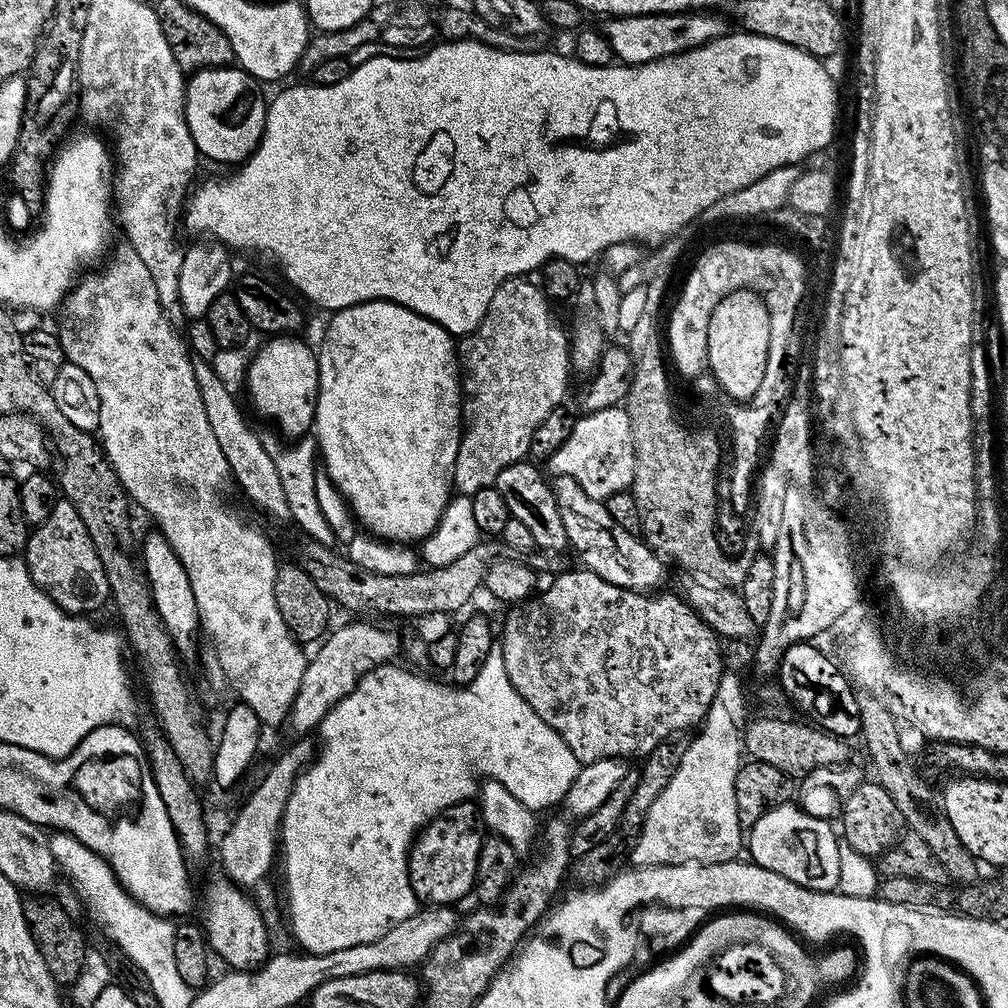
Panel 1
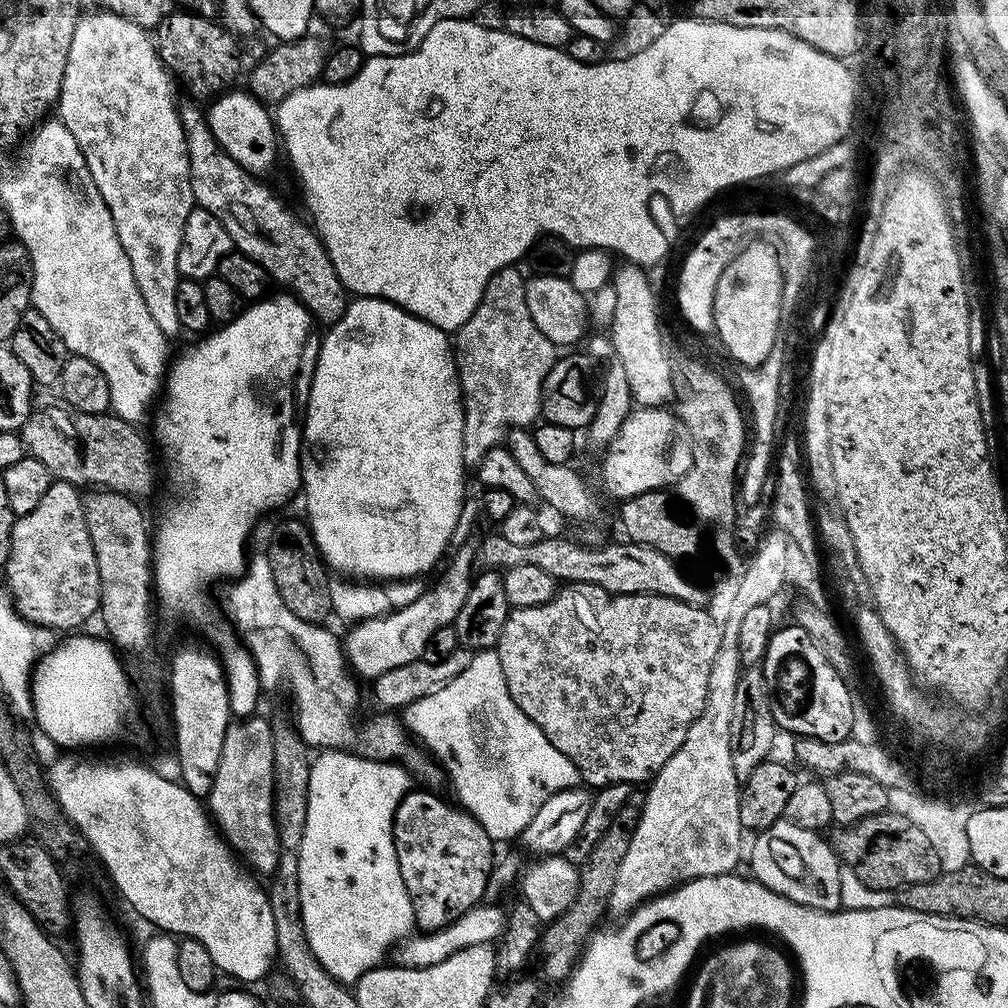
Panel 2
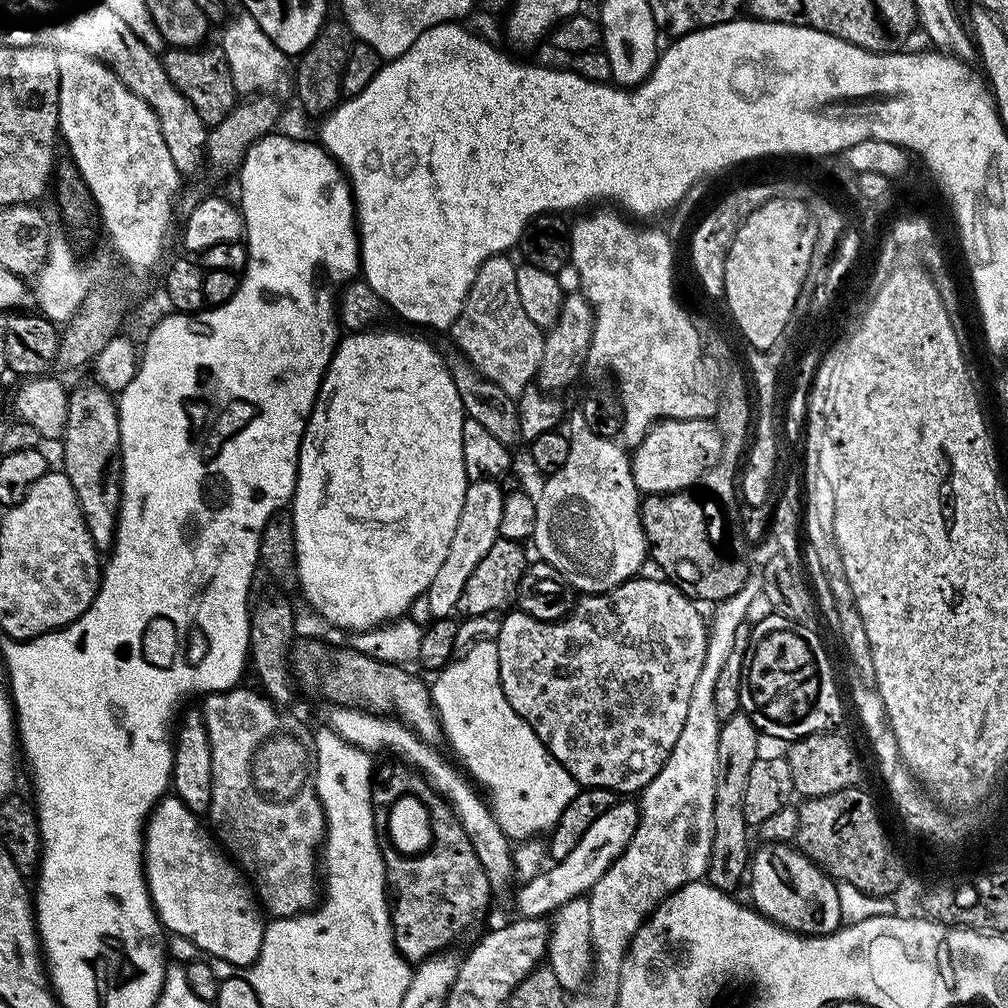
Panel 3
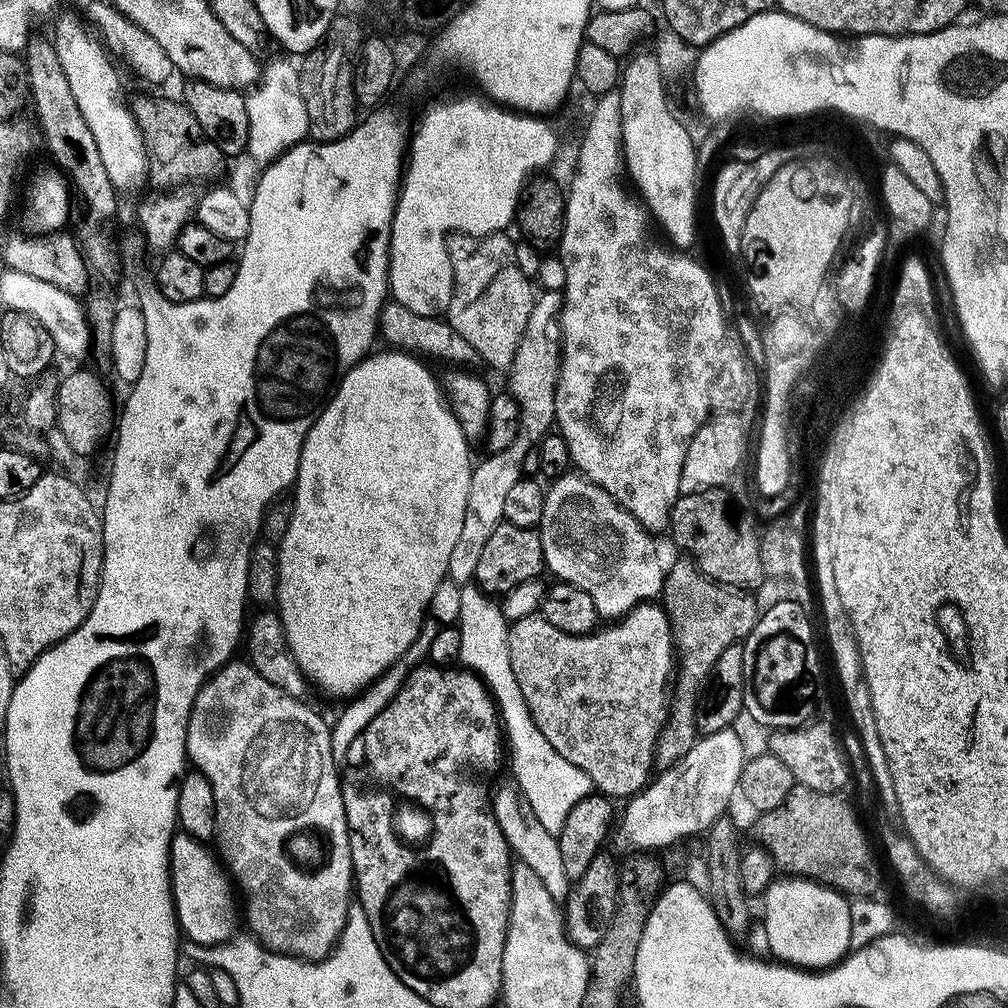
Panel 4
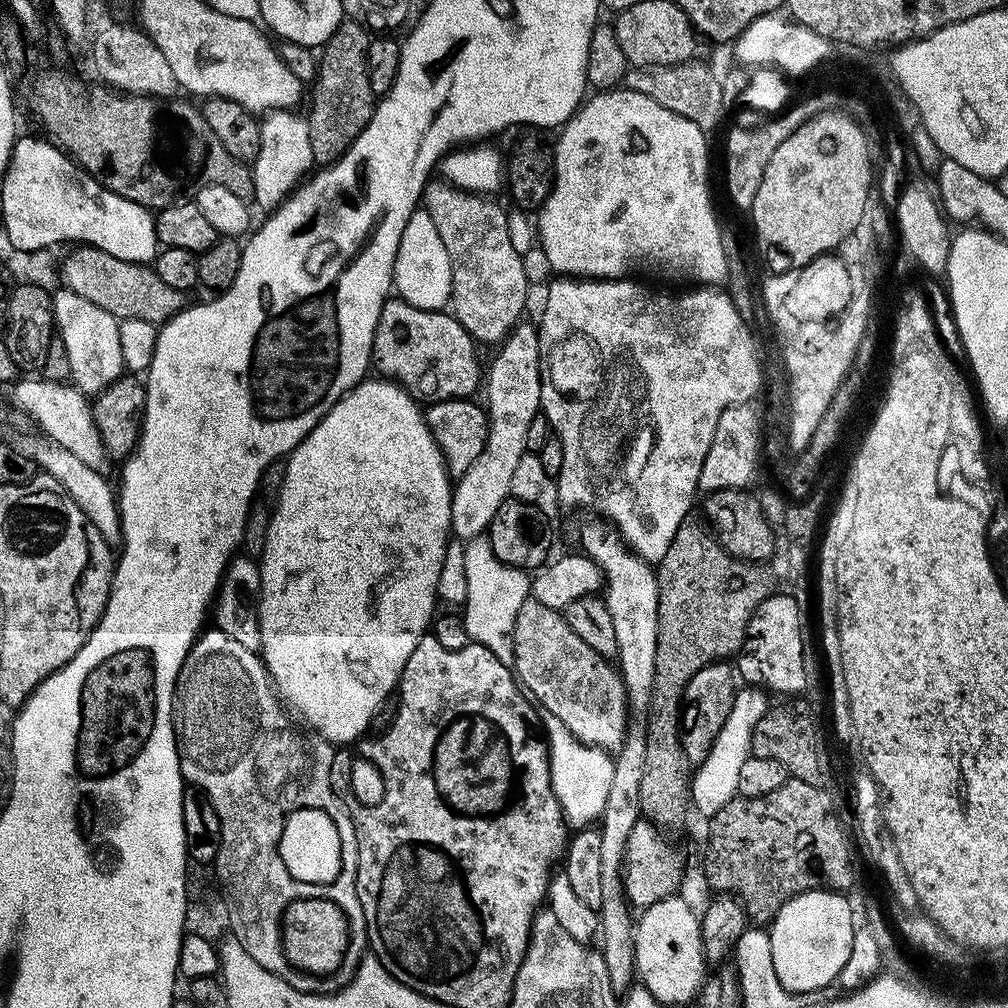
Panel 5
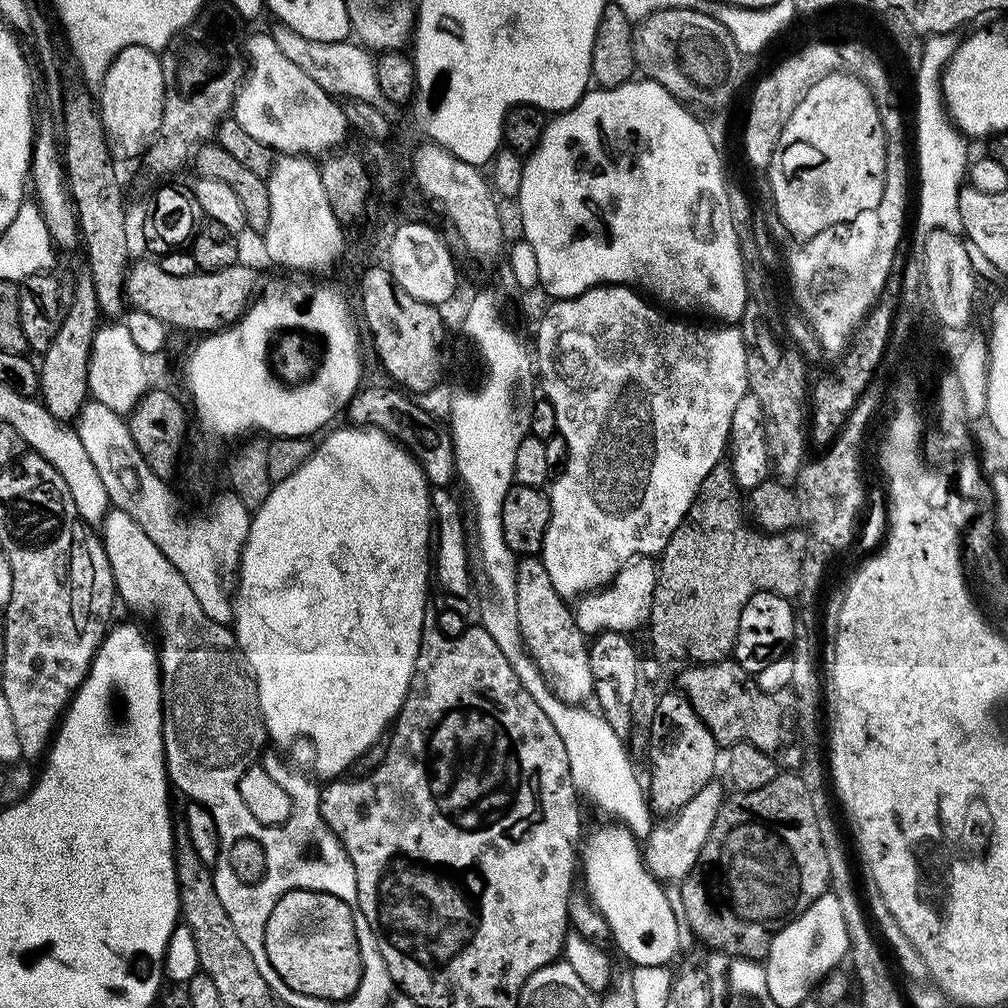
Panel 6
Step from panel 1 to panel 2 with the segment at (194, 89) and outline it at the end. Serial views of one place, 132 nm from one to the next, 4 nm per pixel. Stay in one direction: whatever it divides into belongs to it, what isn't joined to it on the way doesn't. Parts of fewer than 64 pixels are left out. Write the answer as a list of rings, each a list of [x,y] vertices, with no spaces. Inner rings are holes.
[[[229,90],[223,96],[211,101],[207,109],[208,125],[214,138],[247,172],[264,174],[276,160],[278,152],[278,132],[274,127],[274,116],[265,105],[261,104],[250,91],[236,92]],[[212,108],[212,109],[211,109]]]

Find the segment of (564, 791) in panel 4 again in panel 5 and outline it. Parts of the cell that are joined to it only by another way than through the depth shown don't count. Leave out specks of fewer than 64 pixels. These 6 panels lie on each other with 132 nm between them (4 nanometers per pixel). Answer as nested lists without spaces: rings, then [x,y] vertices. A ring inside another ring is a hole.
[[[477,538],[464,544],[466,554],[466,582],[468,593],[462,605],[462,615],[471,643],[481,644],[497,654],[509,651],[510,637],[518,610],[522,610],[530,596],[530,576],[523,568],[503,564],[494,554],[492,543],[487,538]],[[553,716],[543,717],[542,732],[548,745],[552,789],[564,811],[565,821],[576,830],[595,825],[603,817],[606,798],[610,795],[610,782],[614,779],[613,757],[574,738],[574,734]]]

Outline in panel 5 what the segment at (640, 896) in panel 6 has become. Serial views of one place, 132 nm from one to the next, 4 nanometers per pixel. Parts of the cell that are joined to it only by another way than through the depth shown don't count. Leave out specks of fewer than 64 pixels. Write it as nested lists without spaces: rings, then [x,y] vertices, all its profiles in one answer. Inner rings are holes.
[[[679,895],[645,907],[634,928],[636,938],[636,976],[661,1005],[688,1004],[704,984],[706,968],[700,917],[690,912]]]

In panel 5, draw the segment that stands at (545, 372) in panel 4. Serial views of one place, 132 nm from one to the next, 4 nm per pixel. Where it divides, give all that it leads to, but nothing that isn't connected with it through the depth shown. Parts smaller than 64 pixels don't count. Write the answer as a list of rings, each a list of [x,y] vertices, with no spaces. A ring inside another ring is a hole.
[[[517,323],[504,337],[495,349],[492,365],[486,368],[488,437],[482,446],[482,454],[474,458],[474,466],[458,477],[452,489],[451,535],[460,542],[483,537],[492,525],[494,514],[498,514],[498,506],[510,499],[510,481],[514,479],[518,458],[522,458],[526,451],[526,432],[530,429],[530,422],[542,412],[540,333],[535,323],[524,323]]]

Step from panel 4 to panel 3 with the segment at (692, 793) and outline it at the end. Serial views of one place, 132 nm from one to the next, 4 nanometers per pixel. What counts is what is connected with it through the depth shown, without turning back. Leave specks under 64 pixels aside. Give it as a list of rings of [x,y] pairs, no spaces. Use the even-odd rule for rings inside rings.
[[[618,800],[609,810],[598,816],[597,821],[586,830],[566,858],[550,865],[550,868],[548,866],[520,886],[522,888],[514,900],[517,913],[523,918],[547,917],[573,898],[587,895],[597,884],[598,878],[602,878],[602,874],[623,854],[639,821],[639,805],[635,801]]]

